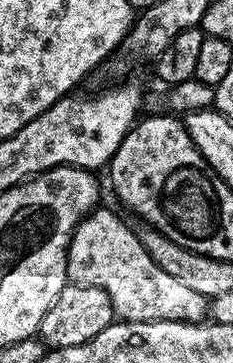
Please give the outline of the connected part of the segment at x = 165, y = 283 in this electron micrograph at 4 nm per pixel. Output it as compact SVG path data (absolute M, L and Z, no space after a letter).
M102 207L83 218L71 237L71 246L67 248L67 280L72 285L92 285L101 287L109 295L116 318L120 321L188 321L199 323L208 316L209 298L185 287L178 279L173 279L145 251L139 241L139 233L131 230L115 213Z

